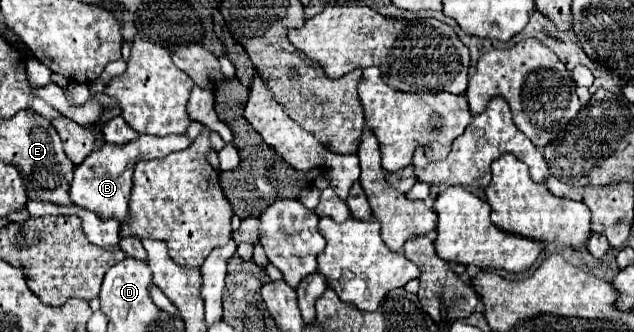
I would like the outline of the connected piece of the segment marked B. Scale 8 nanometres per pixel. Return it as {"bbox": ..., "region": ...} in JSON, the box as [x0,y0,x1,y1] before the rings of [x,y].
{"bbox":[70,134,190,224],"region":[[[140,134],[134,142],[128,142],[124,146],[106,142],[100,150],[94,150],[90,156],[84,158],[82,164],[76,166],[72,188],[70,188],[72,202],[76,206],[96,212],[100,218],[114,218],[120,224],[126,224],[130,218],[130,190],[132,190],[132,174],[134,174],[136,162],[162,158],[162,156],[168,156],[170,152],[184,150],[186,146],[190,146],[190,140],[178,134],[162,136],[162,138]]]}

